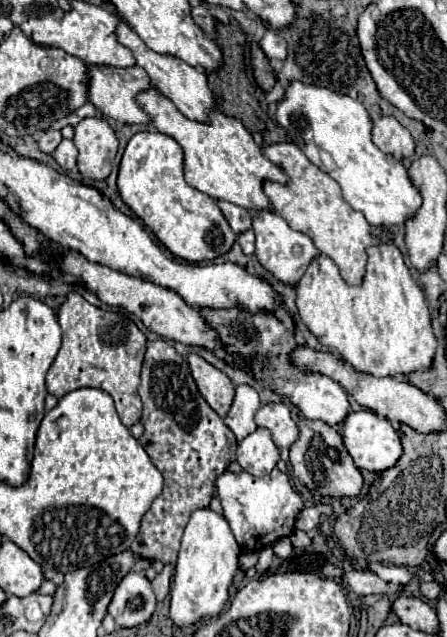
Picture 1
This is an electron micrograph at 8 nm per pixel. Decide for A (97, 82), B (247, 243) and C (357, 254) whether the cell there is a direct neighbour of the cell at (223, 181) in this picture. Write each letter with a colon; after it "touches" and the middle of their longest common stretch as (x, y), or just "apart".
A: touches (140, 106)
B: apart
C: touches (271, 179)

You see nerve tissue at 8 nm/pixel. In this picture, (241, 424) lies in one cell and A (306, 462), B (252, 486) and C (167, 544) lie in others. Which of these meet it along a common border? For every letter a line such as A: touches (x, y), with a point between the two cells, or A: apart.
A: apart
B: apart
C: touches (230, 429)

